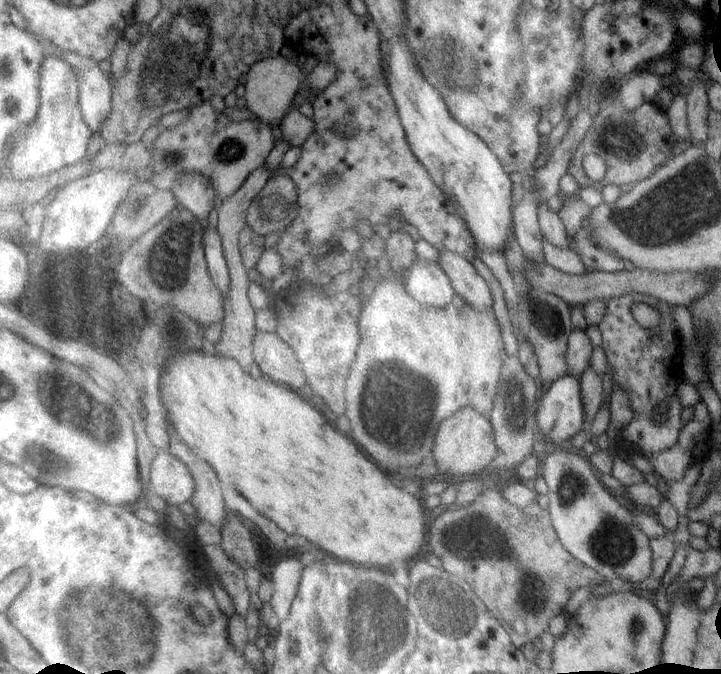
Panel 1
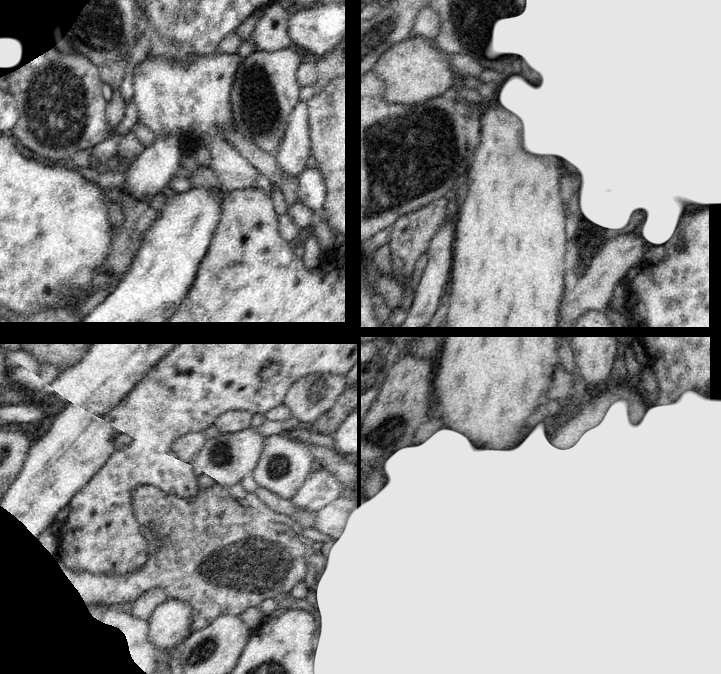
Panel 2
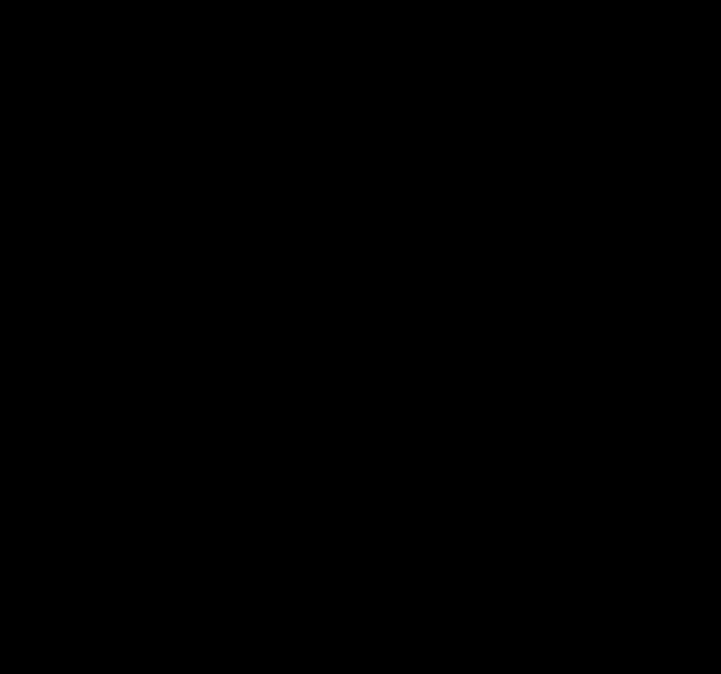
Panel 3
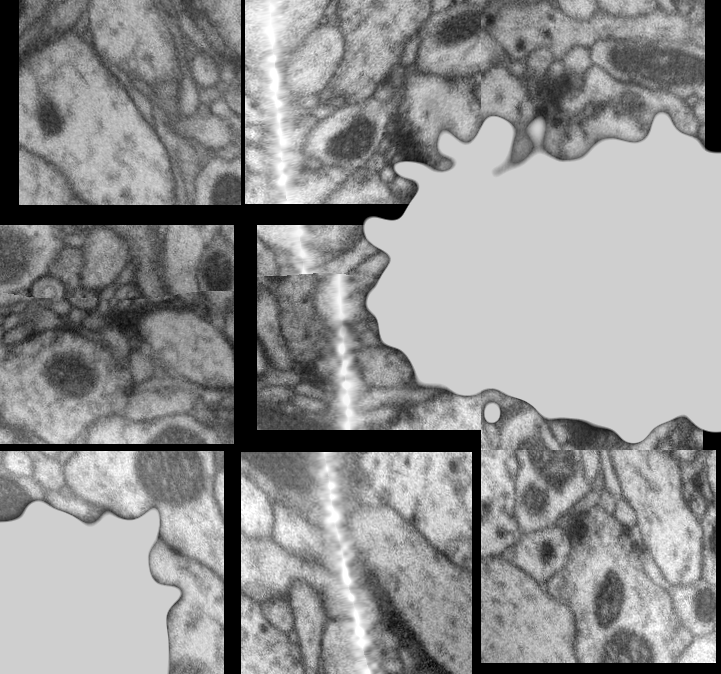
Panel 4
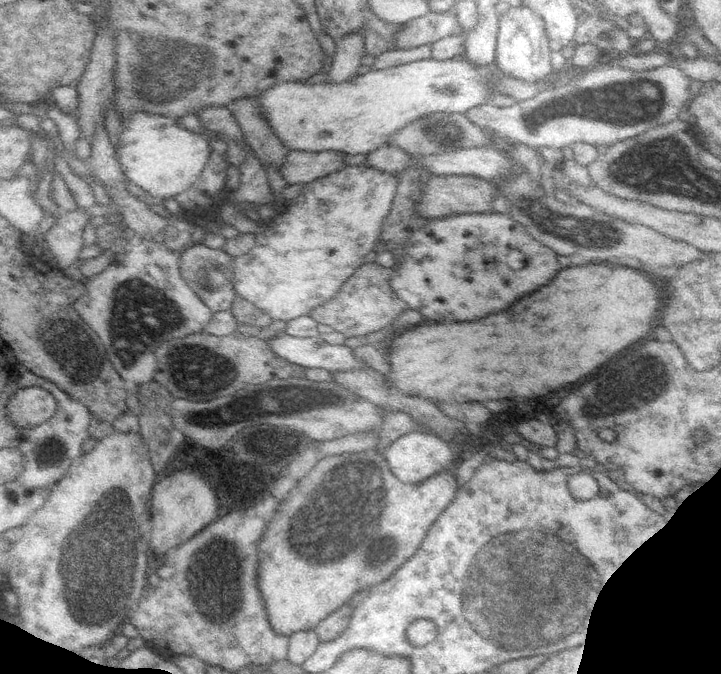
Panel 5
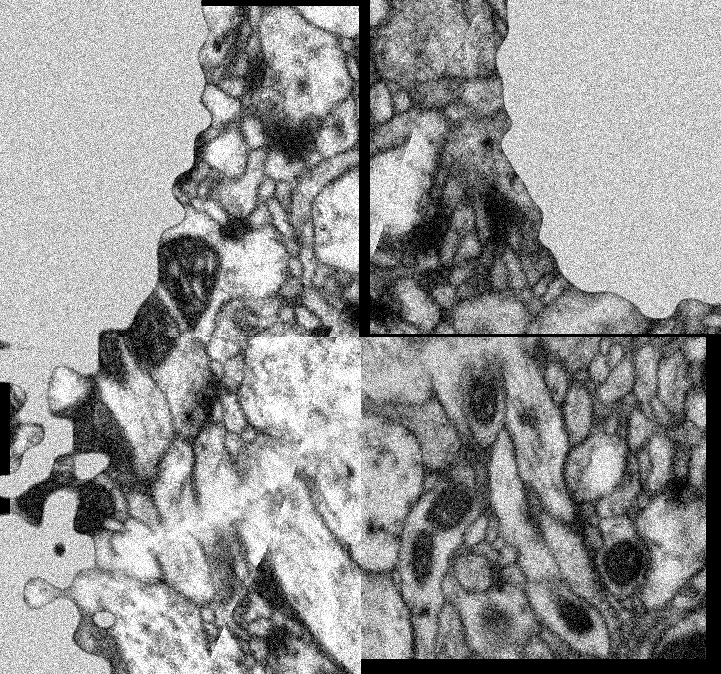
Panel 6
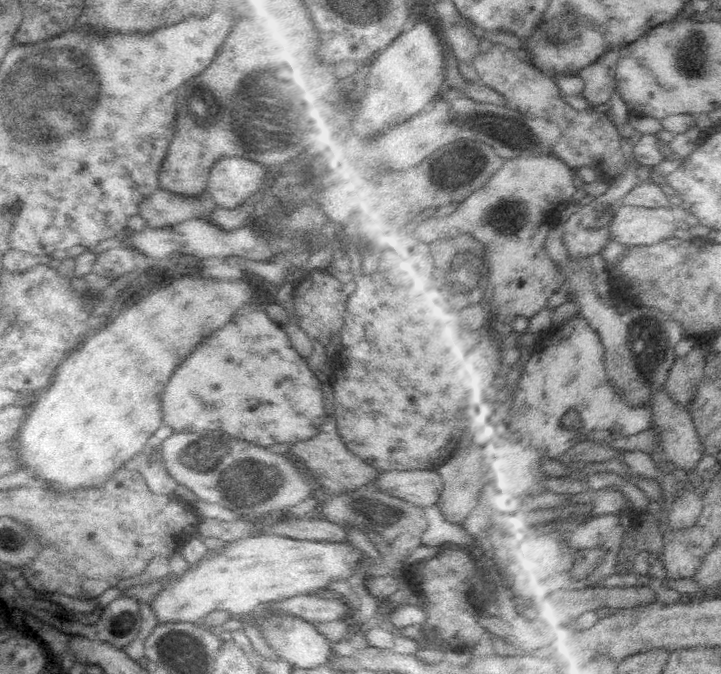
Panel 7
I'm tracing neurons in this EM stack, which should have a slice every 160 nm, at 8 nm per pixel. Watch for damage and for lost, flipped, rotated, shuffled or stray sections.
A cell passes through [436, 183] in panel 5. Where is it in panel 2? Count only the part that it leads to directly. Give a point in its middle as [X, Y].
[416, 70]

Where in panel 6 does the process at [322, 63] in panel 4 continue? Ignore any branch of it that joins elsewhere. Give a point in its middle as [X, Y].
[226, 151]

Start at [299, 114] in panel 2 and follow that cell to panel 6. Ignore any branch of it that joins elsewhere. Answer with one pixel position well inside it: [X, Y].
[420, 311]

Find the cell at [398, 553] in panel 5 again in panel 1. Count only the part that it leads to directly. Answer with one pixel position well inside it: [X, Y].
[41, 412]

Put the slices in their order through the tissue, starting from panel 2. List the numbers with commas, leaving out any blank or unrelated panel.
2, 1, 5, 6, 7, 4

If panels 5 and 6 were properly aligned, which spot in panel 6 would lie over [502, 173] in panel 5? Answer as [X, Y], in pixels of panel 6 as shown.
[457, 493]

